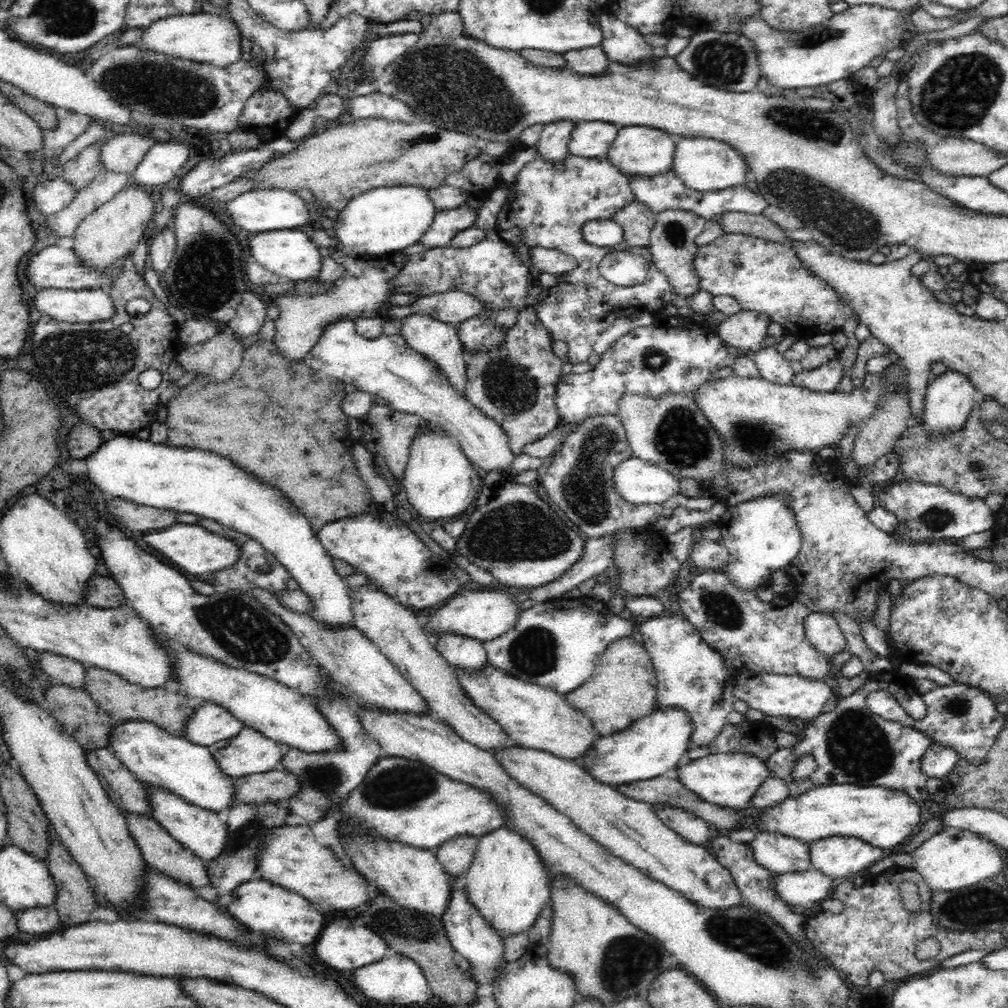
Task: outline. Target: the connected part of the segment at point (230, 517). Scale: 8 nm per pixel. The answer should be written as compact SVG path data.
M120 435L112 438L104 442L100 446L100 450L94 452L92 456L88 456L84 462L88 467L84 476L102 492L106 492L108 500L120 496L120 498L134 500L134 502L146 506L192 513L198 517L212 519L226 528L258 541L286 567L291 578L298 582L298 588L306 591L312 597L315 605L315 610L310 613L312 617L322 619L332 625L354 626L348 585L344 583L343 576L336 571L333 556L324 548L317 533L314 533L310 521L282 489L262 481L261 478L253 476L249 470L237 466L232 460L224 458L220 454L214 454L208 449L180 447L180 445L164 443L154 444L137 436Z

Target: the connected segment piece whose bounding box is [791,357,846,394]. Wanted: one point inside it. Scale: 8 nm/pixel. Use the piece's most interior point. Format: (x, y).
(826, 379)

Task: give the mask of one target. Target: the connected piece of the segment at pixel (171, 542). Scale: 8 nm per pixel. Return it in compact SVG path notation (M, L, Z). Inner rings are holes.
M176 523L156 532L145 532L142 540L168 558L173 566L186 575L206 577L212 572L215 573L236 564L242 554L242 545L238 543L238 539L220 535L219 532L210 531L202 525L192 523Z

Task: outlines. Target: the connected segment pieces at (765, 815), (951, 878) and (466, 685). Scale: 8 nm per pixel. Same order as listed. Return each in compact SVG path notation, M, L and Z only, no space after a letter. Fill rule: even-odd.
M822 784L796 798L788 796L780 806L763 810L756 818L762 832L778 832L809 843L830 836L854 836L887 851L914 837L921 825L920 803L904 789L884 785Z
M947 827L940 834L934 834L911 855L915 872L923 877L927 887L933 892L975 886L991 877L999 877L1004 868L1003 852L996 844L990 843L980 835L953 827Z
M490 663L479 669L452 669L463 694L478 710L502 727L511 743L546 749L556 756L576 760L598 738L591 727L591 720L572 708L565 697L553 688L520 680Z

